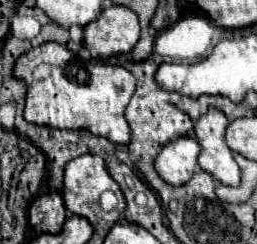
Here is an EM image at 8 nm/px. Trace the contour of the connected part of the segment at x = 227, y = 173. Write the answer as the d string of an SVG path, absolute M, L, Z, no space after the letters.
M209 107L209 111L195 123L195 135L201 145L199 165L219 183L237 187L241 183L241 169L225 143L227 125L229 119L215 107Z

